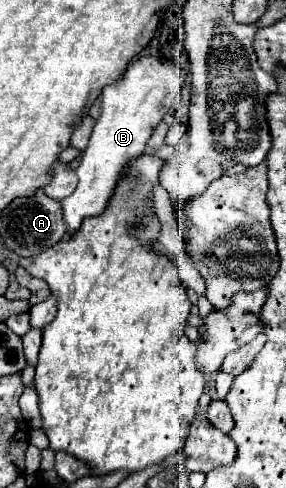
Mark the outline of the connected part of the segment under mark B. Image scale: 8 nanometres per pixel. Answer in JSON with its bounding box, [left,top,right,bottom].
[60,56,186,238]

